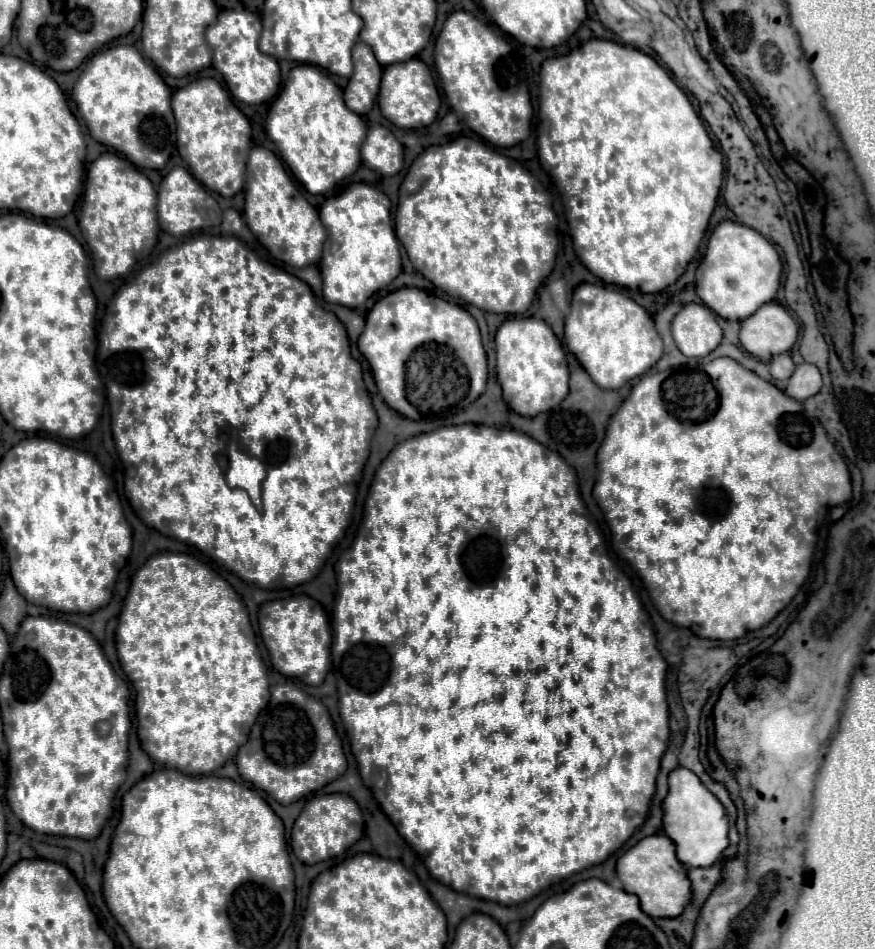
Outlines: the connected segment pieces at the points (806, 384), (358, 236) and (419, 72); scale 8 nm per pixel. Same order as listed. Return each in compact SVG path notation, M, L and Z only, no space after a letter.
M800 364L796 366L794 374L788 378L788 386L786 386L786 394L798 402L814 396L822 386L822 378L816 366L812 364Z
M364 182L352 184L322 204L320 222L328 232L320 260L326 302L356 308L402 272L390 206L390 198L382 190Z
M410 58L408 62L398 62L396 66L386 66L378 94L378 106L382 116L388 118L394 126L420 128L432 124L440 108L440 96L430 68L420 58Z

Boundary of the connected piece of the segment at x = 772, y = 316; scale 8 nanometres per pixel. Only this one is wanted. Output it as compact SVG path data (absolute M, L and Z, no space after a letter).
M776 302L760 306L740 322L740 342L746 352L770 362L776 354L788 352L798 338L798 324L788 310Z

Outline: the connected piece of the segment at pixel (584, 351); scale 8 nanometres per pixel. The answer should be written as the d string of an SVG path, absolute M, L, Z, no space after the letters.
M580 284L574 290L564 340L590 378L606 390L622 388L626 382L642 376L662 356L662 340L650 314L618 290L594 284Z

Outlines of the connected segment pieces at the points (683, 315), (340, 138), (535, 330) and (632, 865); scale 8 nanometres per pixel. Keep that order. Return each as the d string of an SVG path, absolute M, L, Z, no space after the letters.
M684 304L672 320L672 338L684 356L704 358L722 340L716 314L704 304Z
M300 64L290 70L290 76L274 100L266 132L276 144L282 160L288 164L294 178L310 192L324 194L342 178L352 176L360 166L360 134L364 142L366 122L344 106L342 90L332 78L312 64Z
M538 318L506 320L496 332L496 378L506 404L520 416L536 416L560 404L568 394L568 364L560 340Z
M652 834L642 838L636 846L624 852L616 862L616 874L622 882L622 888L628 894L640 898L640 908L652 918L674 918L682 914L688 904L688 876L684 866L676 860L672 840L664 834Z

